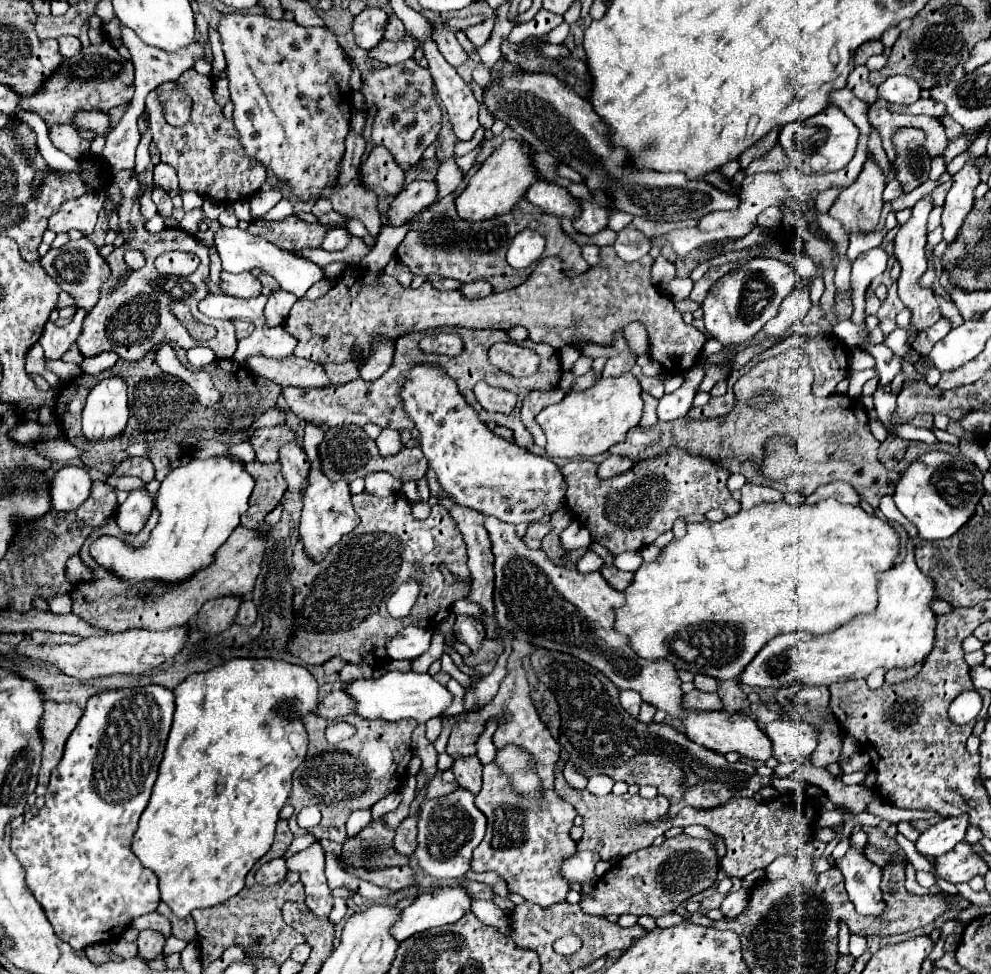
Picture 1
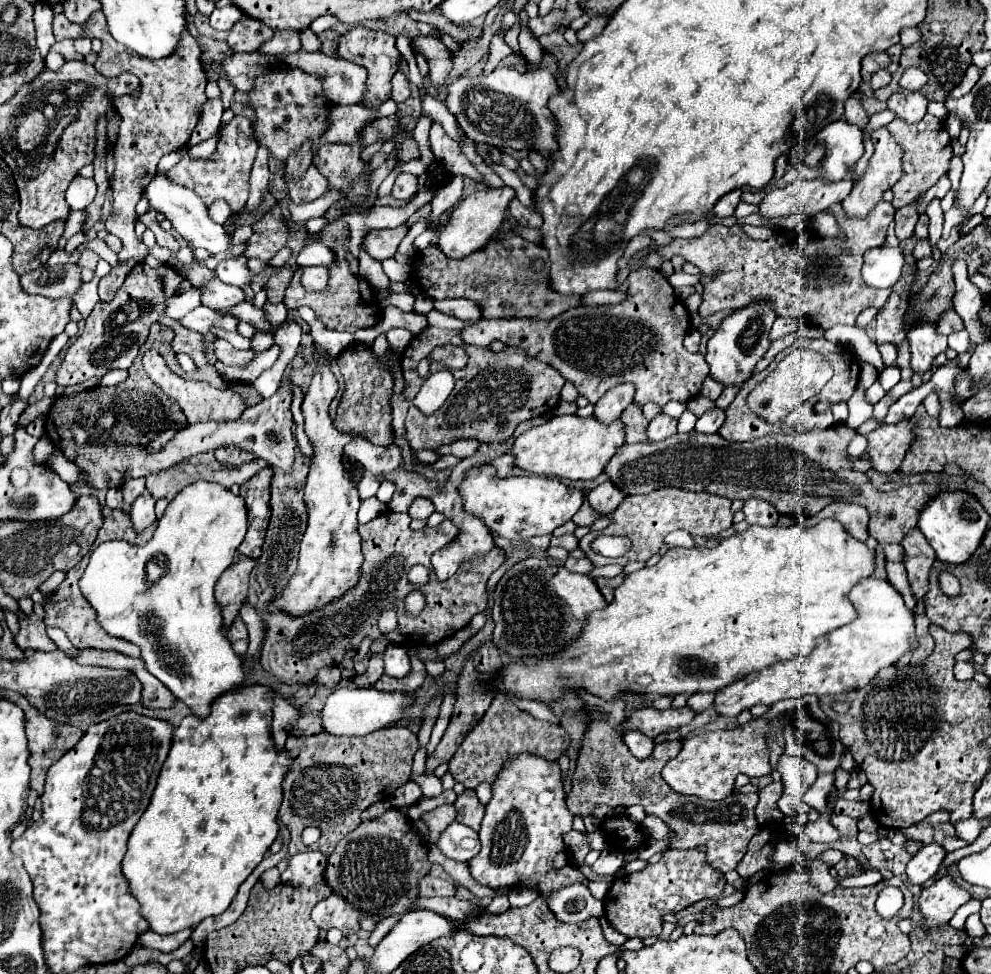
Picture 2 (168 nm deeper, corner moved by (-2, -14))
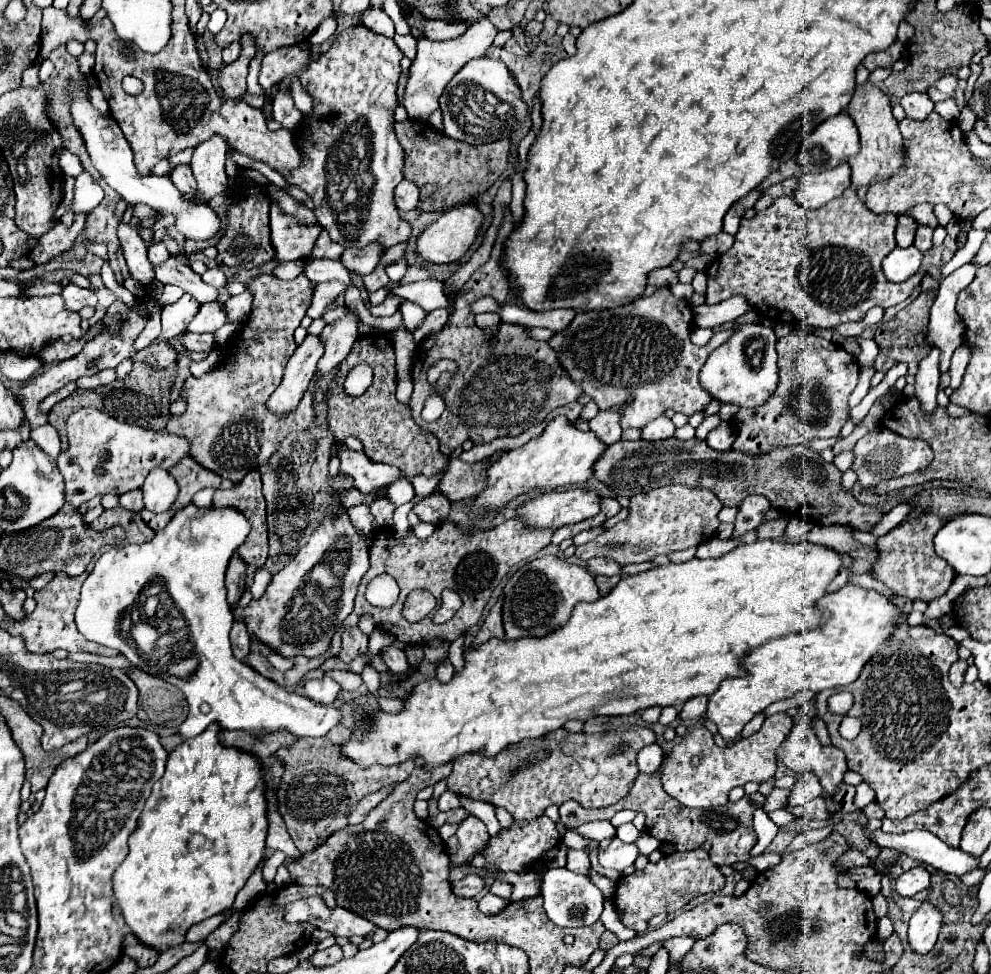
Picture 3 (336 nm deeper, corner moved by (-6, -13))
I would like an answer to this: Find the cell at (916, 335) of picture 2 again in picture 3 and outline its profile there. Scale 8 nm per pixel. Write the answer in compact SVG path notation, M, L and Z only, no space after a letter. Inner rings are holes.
M932 348L926 358L920 360L918 372L916 372L916 398L920 400L922 408L926 412L934 410L936 404L936 392L938 392L938 380L940 380L940 348Z

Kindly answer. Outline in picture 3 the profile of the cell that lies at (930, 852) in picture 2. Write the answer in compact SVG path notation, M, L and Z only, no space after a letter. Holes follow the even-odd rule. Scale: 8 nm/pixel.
M916 866L916 868L908 870L908 872L904 872L902 876L898 876L896 892L900 896L914 896L916 892L920 892L920 890L930 886L930 878L932 878L932 874L926 868Z

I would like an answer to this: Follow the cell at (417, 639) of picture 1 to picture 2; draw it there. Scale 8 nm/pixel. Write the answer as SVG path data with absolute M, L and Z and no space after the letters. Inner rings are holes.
M388 645L386 647L384 669L392 677L404 677L410 671L410 657L402 645Z

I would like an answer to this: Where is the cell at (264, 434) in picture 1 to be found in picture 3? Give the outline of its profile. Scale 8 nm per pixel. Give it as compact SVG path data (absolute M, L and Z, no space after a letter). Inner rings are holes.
M192 456L184 458L182 462L178 462L178 466L174 466L170 470L170 474L174 476L174 480L178 482L178 488L180 488L178 498L172 504L172 510L178 510L178 508L186 506L192 500L192 496L198 490L206 488L206 486L212 486L212 488L232 488L234 484L238 484L234 480L222 480L218 474L214 474L212 470L204 468L202 464L198 464Z

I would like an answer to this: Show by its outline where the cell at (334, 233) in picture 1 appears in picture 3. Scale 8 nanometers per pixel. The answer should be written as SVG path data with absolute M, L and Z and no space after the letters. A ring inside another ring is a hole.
M292 260L292 262L282 262L276 270L274 270L274 276L280 276L280 278L296 278L298 272L302 272L306 266L304 260Z

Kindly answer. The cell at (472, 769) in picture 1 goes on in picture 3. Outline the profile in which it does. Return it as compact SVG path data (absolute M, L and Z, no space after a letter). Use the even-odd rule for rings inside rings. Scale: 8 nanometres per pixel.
M472 814L466 816L458 824L456 834L446 842L448 852L452 852L452 856L450 856L452 866L460 866L460 864L470 862L482 850L482 846L486 846L488 838L490 836L488 836L486 824Z

